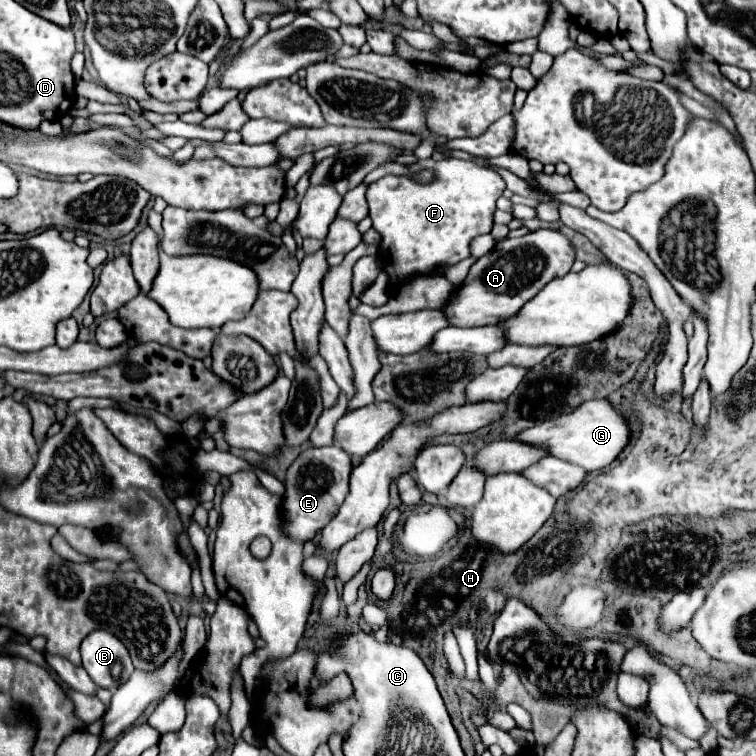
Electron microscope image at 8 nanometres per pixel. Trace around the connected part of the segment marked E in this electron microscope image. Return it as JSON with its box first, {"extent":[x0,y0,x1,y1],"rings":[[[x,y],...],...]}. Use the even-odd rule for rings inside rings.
{"extent":[284,446,352,540],"rings":[[[340,446],[308,448],[304,450],[286,472],[286,494],[284,494],[284,532],[298,540],[312,540],[338,512],[340,504],[348,494],[348,480],[352,472],[352,460]]]}

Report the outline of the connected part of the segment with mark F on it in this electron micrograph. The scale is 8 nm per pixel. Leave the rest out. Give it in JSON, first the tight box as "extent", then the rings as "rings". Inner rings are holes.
{"extent":[366,160,506,284],"rings":[[[418,160],[416,164],[408,166],[410,172],[418,174],[422,170],[432,170],[434,178],[428,184],[420,184],[412,176],[384,176],[378,182],[368,186],[366,198],[370,206],[370,218],[374,222],[374,228],[382,234],[382,242],[378,246],[378,258],[384,266],[382,270],[388,274],[390,284],[402,284],[412,276],[438,276],[442,268],[458,264],[460,260],[470,256],[470,242],[476,236],[490,234],[494,226],[494,210],[496,200],[506,190],[506,184],[502,176],[486,166],[480,166],[476,162],[464,162],[464,160]]]}

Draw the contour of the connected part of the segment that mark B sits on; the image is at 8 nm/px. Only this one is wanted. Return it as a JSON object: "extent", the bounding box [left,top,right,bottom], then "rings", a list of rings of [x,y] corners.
{"extent":[80,628,134,692],"rings":[[[100,628],[100,630],[90,632],[84,638],[80,650],[82,650],[82,666],[84,666],[84,670],[90,674],[94,684],[100,686],[100,688],[106,688],[106,690],[114,692],[120,684],[128,682],[128,676],[132,676],[132,672],[134,672],[134,666],[132,666],[132,660],[130,660],[130,654],[128,654],[126,646],[114,634],[110,634],[108,630]]]}

